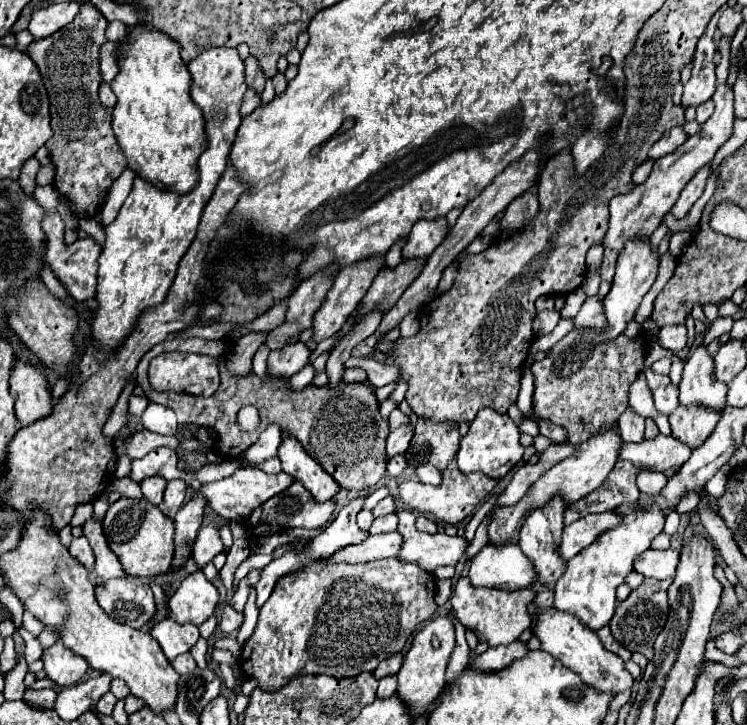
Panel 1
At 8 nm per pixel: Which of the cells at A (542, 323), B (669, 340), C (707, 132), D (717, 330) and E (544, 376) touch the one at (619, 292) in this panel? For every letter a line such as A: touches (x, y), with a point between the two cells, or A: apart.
A: apart
B: apart
C: touches (622, 251)
D: apart
E: touches (610, 340)

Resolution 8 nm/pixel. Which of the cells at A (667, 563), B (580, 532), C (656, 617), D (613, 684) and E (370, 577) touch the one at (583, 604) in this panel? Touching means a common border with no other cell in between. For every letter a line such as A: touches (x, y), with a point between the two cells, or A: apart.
A: touches (636, 556)
B: touches (598, 537)
C: touches (613, 613)
D: touches (576, 617)
E: apart

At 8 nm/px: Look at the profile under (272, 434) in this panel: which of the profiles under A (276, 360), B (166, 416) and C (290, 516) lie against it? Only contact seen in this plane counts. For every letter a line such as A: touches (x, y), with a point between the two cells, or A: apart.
A: apart
B: apart
C: apart

